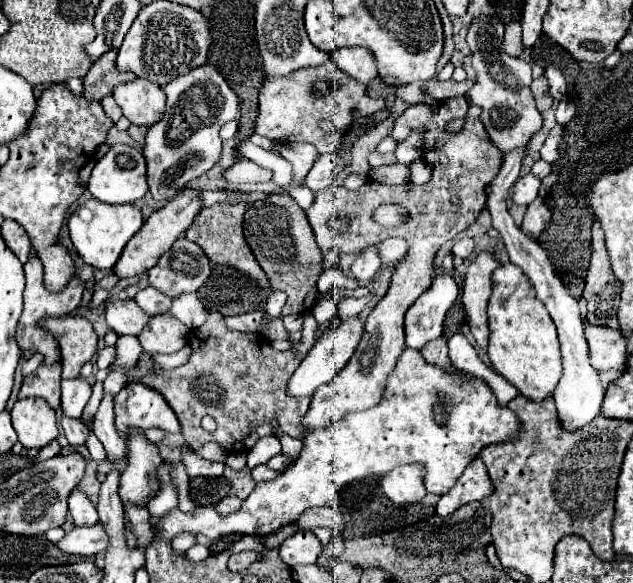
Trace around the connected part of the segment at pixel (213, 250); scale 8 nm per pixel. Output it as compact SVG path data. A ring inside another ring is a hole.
M215 204L211 208L203 208L199 212L199 216L195 218L193 226L185 232L185 236L191 240L191 242L197 242L203 252L217 264L229 264L241 272L245 272L247 276L255 278L257 286L259 286L259 298L261 298L261 308L265 306L267 302L267 296L269 296L269 282L267 282L267 276L265 272L261 270L261 266L257 264L255 256L251 254L245 238L243 238L243 214L245 214L247 206L245 204L237 204L237 206L231 206L231 204Z

